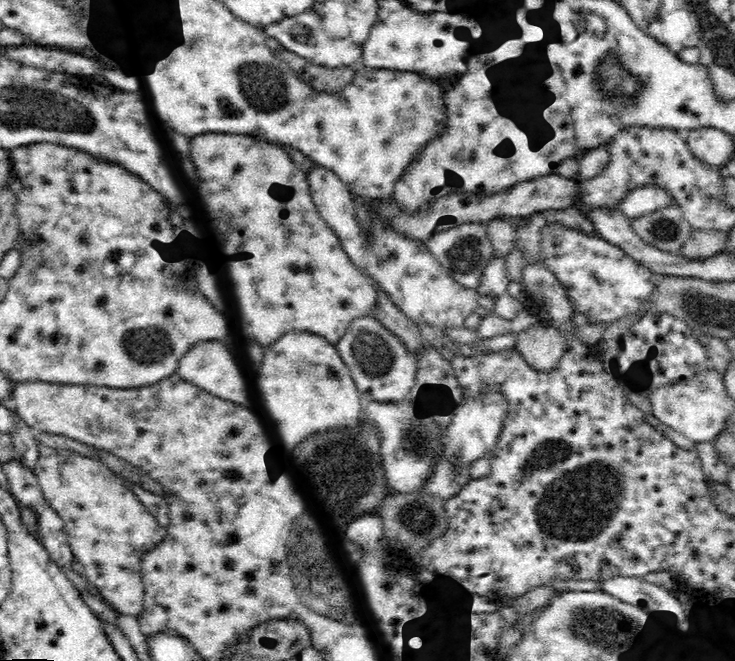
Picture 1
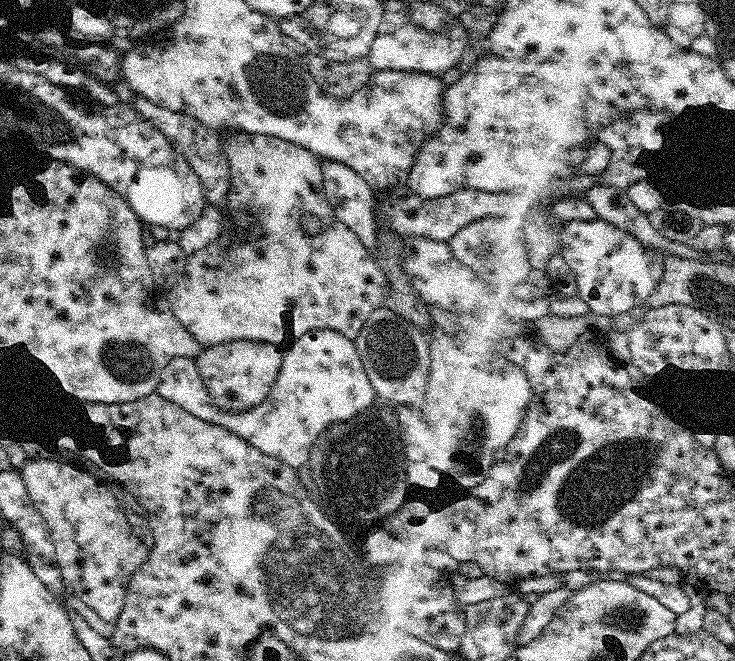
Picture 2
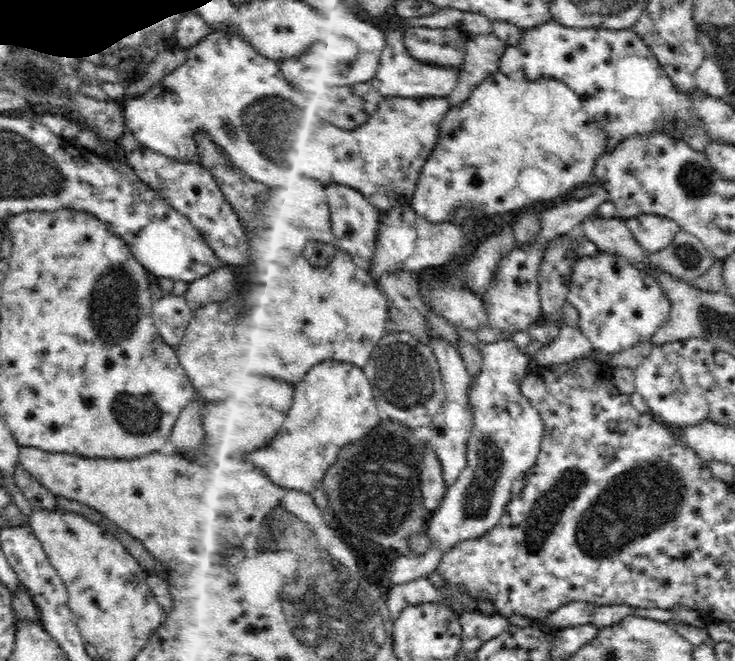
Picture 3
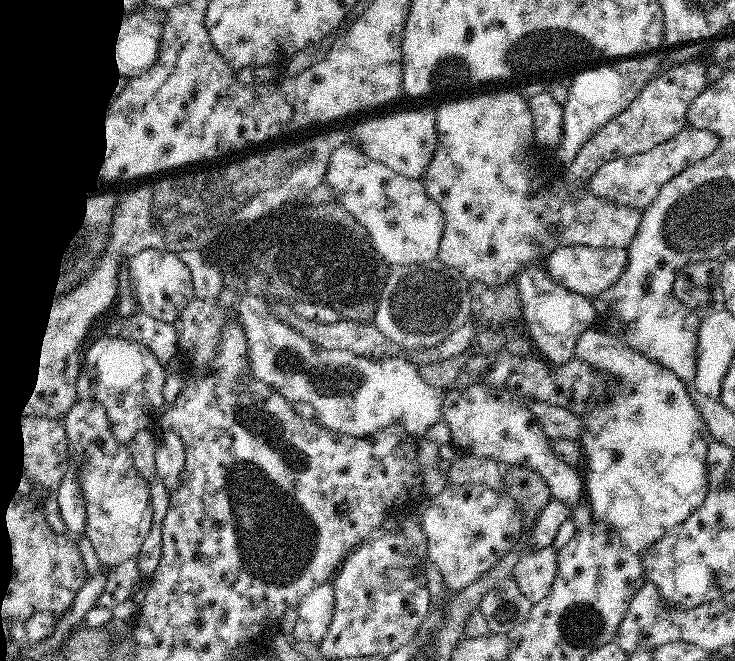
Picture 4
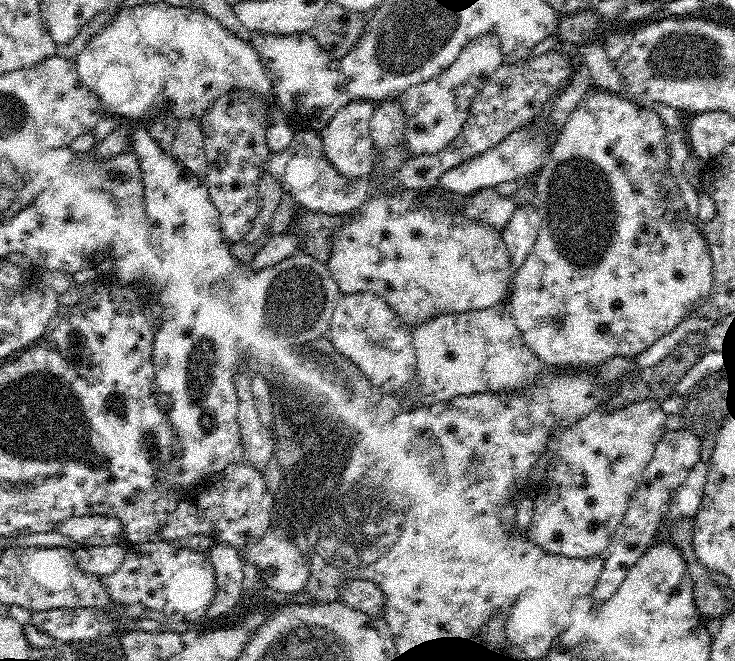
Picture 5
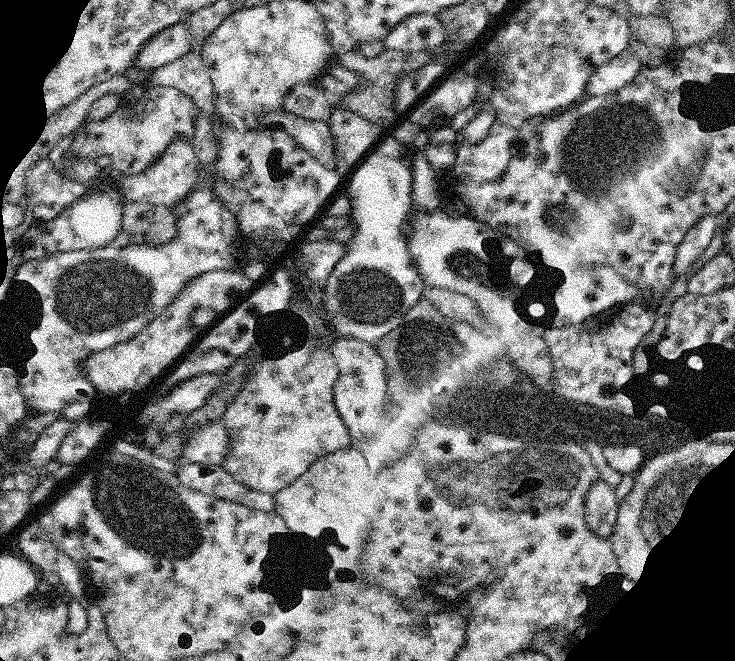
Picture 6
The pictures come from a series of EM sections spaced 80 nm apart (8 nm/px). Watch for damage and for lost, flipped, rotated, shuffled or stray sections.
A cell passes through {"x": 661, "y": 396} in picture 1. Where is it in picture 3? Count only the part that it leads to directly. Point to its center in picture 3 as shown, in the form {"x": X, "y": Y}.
{"x": 711, "y": 441}

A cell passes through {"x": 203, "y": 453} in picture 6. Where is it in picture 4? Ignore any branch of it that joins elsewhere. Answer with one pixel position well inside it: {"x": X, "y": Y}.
{"x": 547, "y": 114}

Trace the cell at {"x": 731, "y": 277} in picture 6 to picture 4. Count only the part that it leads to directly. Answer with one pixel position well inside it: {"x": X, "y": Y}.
{"x": 142, "y": 446}

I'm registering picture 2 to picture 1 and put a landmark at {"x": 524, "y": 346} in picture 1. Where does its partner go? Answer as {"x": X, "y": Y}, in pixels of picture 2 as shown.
{"x": 541, "y": 332}

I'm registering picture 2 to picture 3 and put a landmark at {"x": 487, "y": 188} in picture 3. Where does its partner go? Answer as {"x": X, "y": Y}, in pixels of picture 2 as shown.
{"x": 480, "y": 163}

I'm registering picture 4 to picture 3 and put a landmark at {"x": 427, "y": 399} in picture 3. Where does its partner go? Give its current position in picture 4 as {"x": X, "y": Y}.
{"x": 398, "y": 323}

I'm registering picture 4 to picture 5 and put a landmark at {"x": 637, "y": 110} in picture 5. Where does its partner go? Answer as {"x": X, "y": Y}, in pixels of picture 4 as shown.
{"x": 660, "y": 9}

